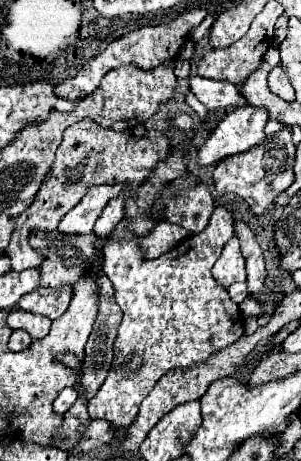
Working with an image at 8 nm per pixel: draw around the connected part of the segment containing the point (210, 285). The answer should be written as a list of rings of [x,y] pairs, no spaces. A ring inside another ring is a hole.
[[[227,204],[217,206],[203,234],[193,234],[185,238],[183,242],[179,242],[179,246],[159,256],[157,260],[143,260],[141,250],[137,246],[139,238],[135,238],[133,234],[127,234],[123,226],[127,226],[127,222],[119,222],[119,226],[115,228],[103,260],[103,270],[115,286],[115,300],[123,312],[123,320],[115,338],[115,346],[113,346],[115,356],[113,356],[113,364],[107,374],[107,380],[93,396],[93,400],[89,400],[89,416],[111,422],[113,430],[127,428],[135,420],[135,414],[139,412],[139,404],[153,390],[153,384],[157,384],[163,374],[167,374],[173,368],[187,368],[187,366],[193,366],[195,362],[203,362],[207,354],[221,350],[243,336],[239,306],[231,302],[227,290],[223,290],[211,276],[211,266],[217,262],[223,246],[233,236],[231,206]]]

